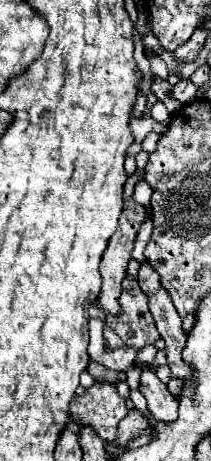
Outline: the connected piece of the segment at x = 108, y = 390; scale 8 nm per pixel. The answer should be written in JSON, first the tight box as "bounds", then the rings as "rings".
{"bounds":[70,383,128,442],"rings":[[[95,383],[84,396],[74,396],[70,414],[78,416],[84,424],[92,426],[104,442],[112,442],[118,422],[128,414],[124,398],[114,384]]]}

